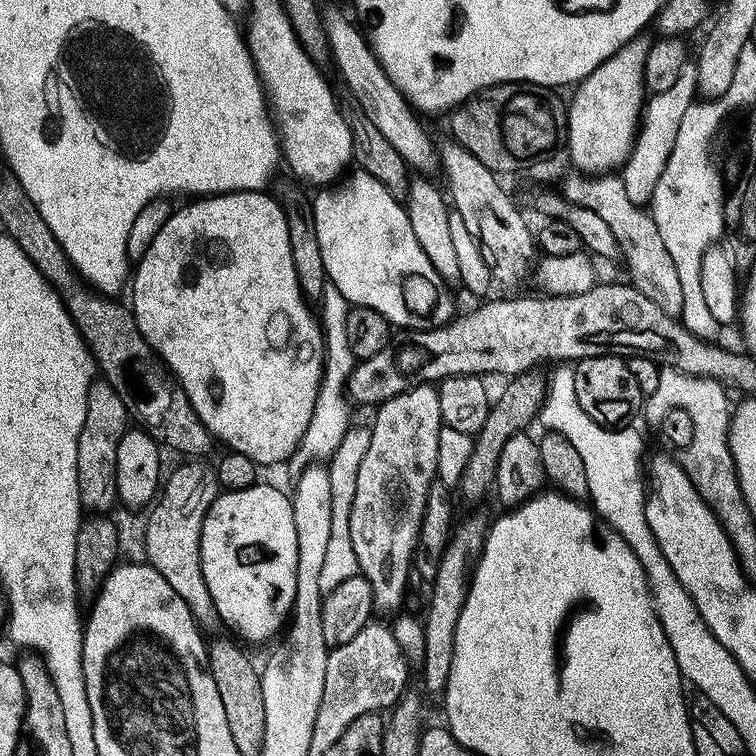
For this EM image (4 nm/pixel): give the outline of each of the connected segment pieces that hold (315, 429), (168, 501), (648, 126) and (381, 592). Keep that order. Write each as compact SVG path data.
M330 282L324 287L324 296L318 301L318 319L320 327L324 330L324 373L320 379L320 389L318 398L314 402L314 414L310 414L310 426L306 426L306 434L302 434L300 444L292 453L287 461L286 468L292 471L292 474L299 474L308 464L320 461L327 461L338 450L338 442L348 433L350 425L353 423L352 412L348 409L348 396L344 391L348 388L348 379L353 379L353 372L356 368L358 355L351 350L350 339L346 334L346 320L350 309L350 303L335 286Z
M188 458L172 473L167 473L159 489L148 516L148 525L144 528L144 552L147 563L151 564L166 582L186 602L197 625L217 623L216 607L210 598L206 578L202 574L200 561L200 535L204 525L204 515L216 501L218 485L216 469L211 463L200 458Z
M687 62L675 79L670 90L655 94L645 103L639 129L636 133L636 144L628 161L622 165L622 179L626 186L626 194L630 202L641 206L647 205L658 186L658 178L662 178L662 170L666 170L666 162L670 158L670 150L674 150L674 142L678 142L678 126L682 126L682 118L686 110L697 99L696 66Z
M431 383L414 385L381 403L375 412L376 421L370 424L370 447L366 458L362 458L362 466L358 466L358 490L354 490L354 510L350 510L350 542L354 542L359 575L365 576L372 587L375 611L395 613L404 600L404 592L409 591L407 572L414 566L427 496L437 479L438 436L442 425L438 391Z

